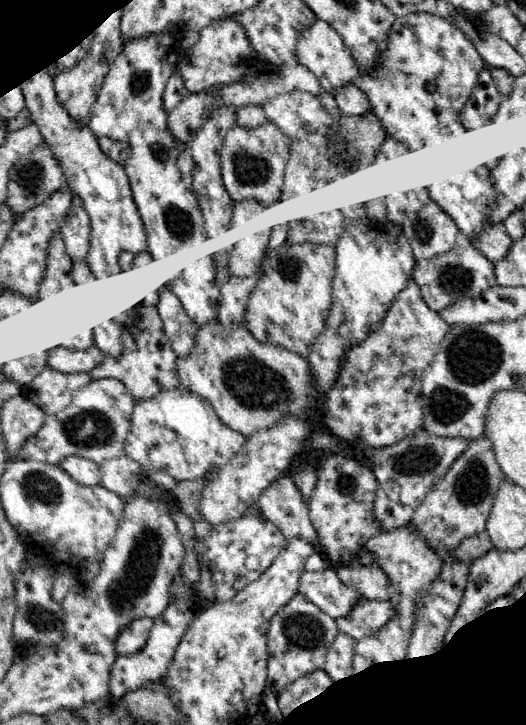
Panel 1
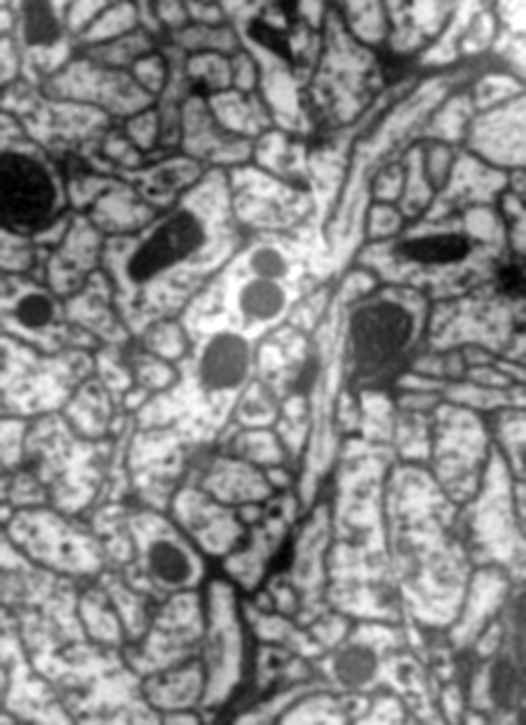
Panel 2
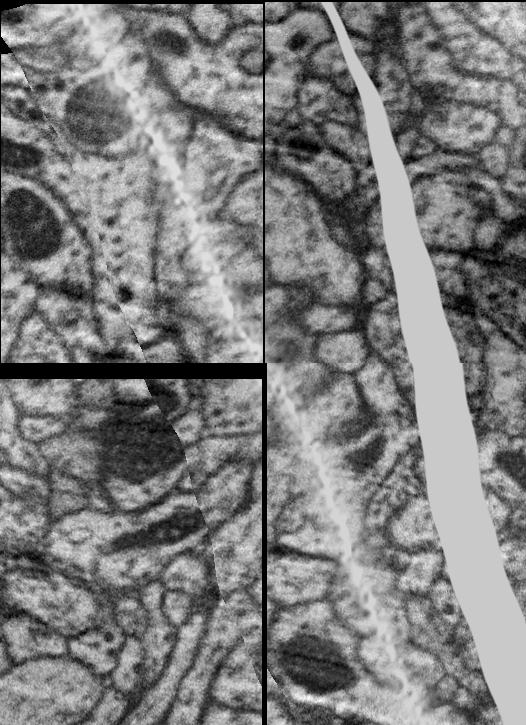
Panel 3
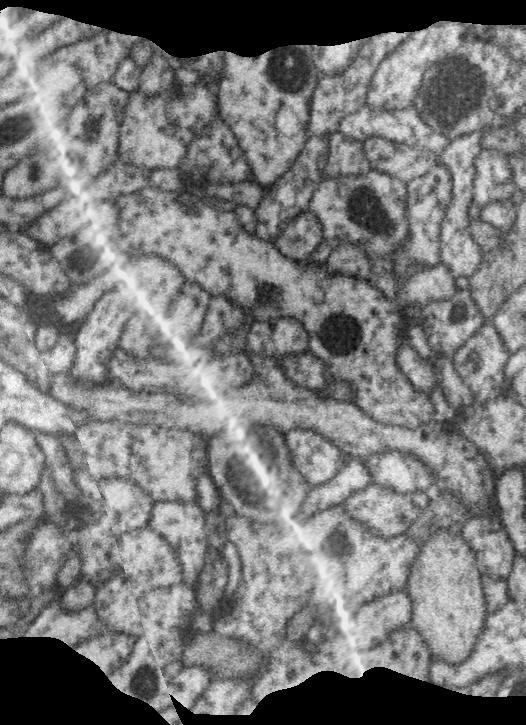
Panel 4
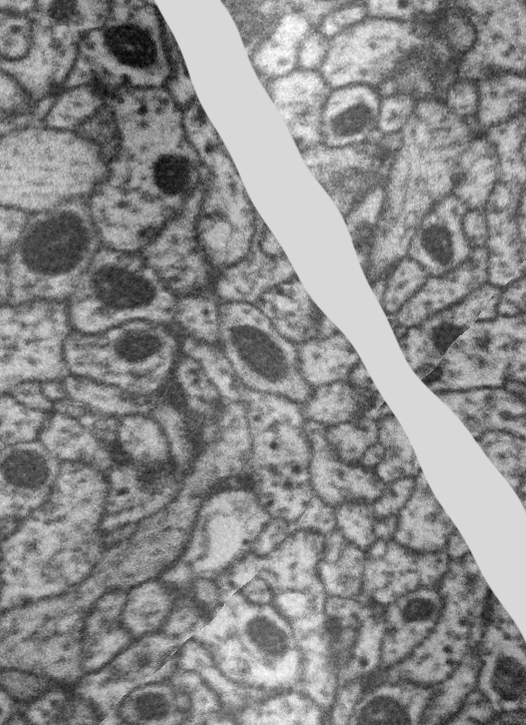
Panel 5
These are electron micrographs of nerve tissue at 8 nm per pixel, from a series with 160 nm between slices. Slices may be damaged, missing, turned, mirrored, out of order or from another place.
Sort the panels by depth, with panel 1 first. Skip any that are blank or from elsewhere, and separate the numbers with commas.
1, 5, 4, 2, 3

